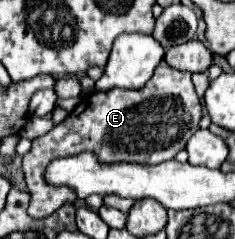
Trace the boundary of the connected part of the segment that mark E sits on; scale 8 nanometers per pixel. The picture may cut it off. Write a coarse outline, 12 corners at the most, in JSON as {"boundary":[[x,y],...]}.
{"boundary":[[163,62],[139,90],[83,98],[23,156],[29,216],[75,202],[51,160],[173,160],[197,132],[191,74]]}

